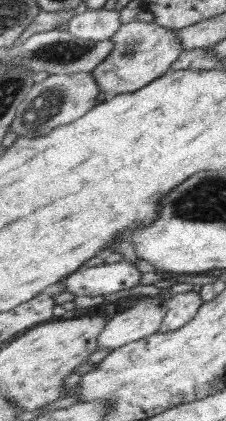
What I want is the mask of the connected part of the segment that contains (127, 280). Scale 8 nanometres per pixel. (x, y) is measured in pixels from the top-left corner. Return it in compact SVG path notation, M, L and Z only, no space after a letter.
M124 260L78 269L64 282L67 292L74 296L106 296L136 286L143 274L128 260Z

